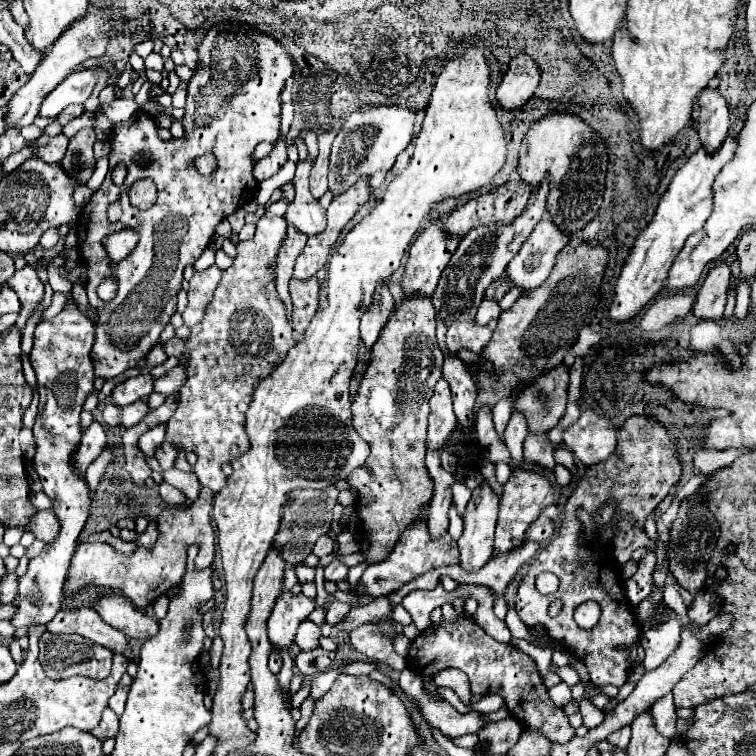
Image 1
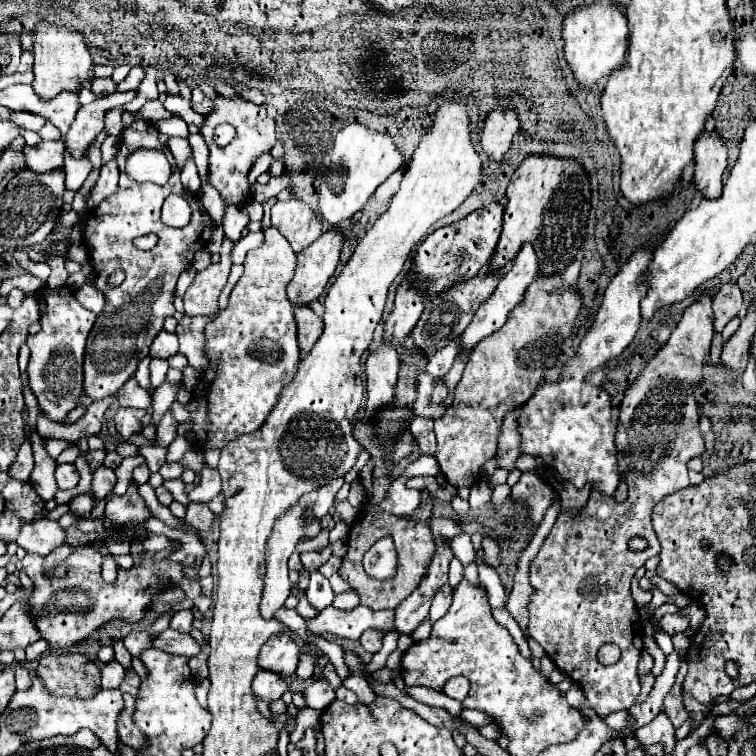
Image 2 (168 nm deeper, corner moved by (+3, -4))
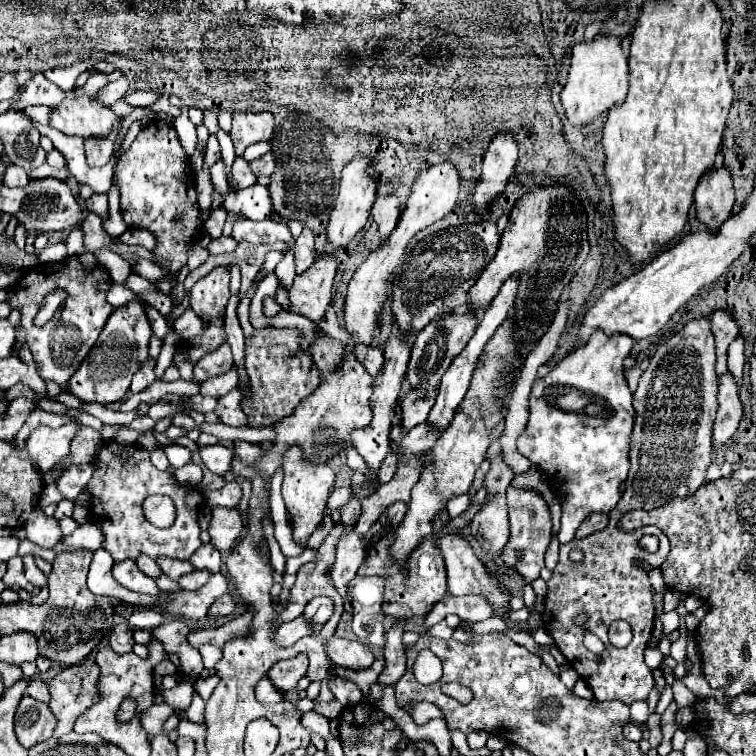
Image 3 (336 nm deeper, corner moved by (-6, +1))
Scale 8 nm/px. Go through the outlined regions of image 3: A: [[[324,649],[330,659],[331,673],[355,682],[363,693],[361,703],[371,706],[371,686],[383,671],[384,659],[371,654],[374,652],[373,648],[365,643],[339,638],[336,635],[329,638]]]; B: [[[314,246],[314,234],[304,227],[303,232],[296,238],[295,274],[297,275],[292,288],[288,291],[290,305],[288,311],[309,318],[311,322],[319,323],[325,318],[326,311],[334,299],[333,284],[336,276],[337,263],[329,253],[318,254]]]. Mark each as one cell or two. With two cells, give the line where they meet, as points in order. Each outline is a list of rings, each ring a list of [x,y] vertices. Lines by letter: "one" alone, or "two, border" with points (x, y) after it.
A: two, border (377, 657), (366, 668), (357, 670), (330, 663)
B: two, border (319, 254), (307, 269), (297, 275)

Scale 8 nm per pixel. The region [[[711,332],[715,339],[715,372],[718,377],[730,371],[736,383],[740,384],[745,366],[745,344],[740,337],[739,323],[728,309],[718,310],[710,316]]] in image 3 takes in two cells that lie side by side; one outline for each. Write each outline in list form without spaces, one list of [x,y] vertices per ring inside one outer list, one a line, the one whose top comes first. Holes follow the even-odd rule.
[[[728,309],[718,310],[710,316],[711,332],[715,339],[716,362],[715,372],[718,377],[728,372],[728,348],[735,338],[740,337],[739,323],[731,316]]]
[[[742,337],[735,338],[734,342],[731,342],[728,348],[728,360],[727,367],[730,371],[733,379],[736,383],[740,384],[743,377],[743,371],[745,366],[745,356],[744,356],[745,344]]]

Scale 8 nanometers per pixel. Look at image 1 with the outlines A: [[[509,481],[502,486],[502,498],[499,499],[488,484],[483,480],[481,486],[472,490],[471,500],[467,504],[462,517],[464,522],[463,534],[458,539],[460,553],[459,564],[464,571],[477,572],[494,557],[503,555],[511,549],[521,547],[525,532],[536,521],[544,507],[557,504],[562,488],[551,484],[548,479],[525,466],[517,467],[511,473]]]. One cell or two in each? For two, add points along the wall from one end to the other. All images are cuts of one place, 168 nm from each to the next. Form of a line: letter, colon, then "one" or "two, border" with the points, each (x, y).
A: two, border (500, 499), (493, 539), (493, 551), (495, 553)

